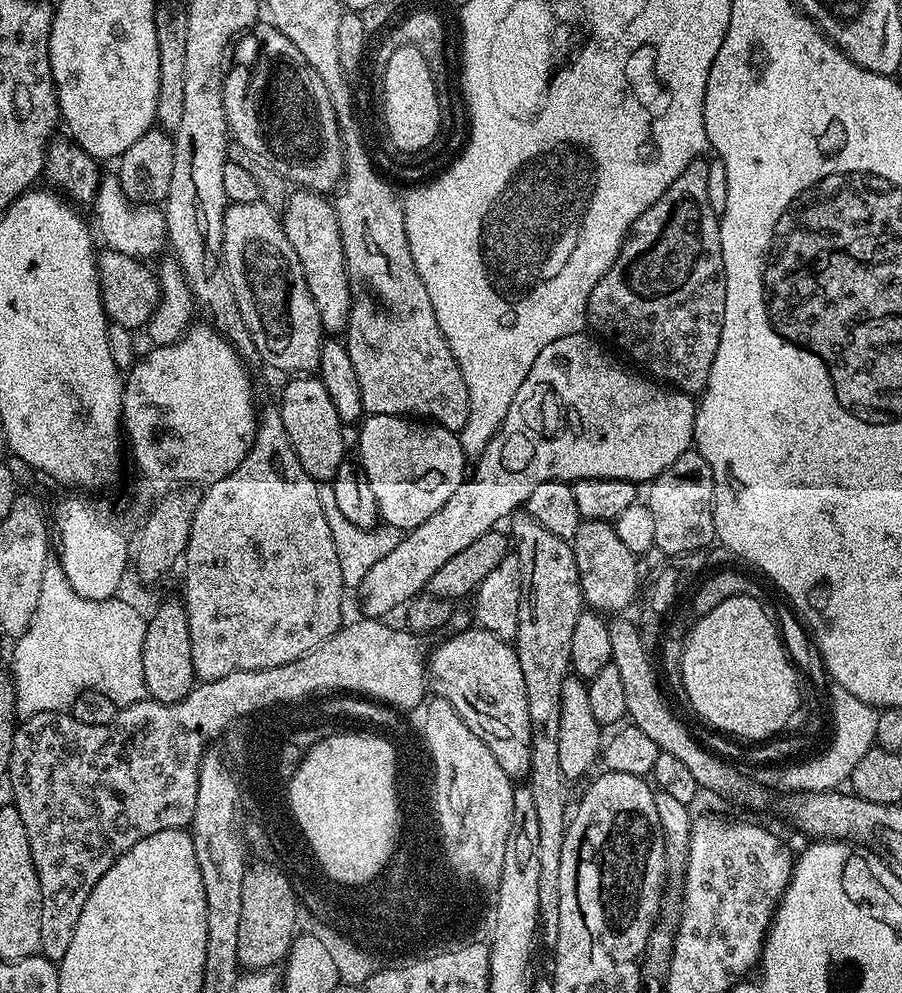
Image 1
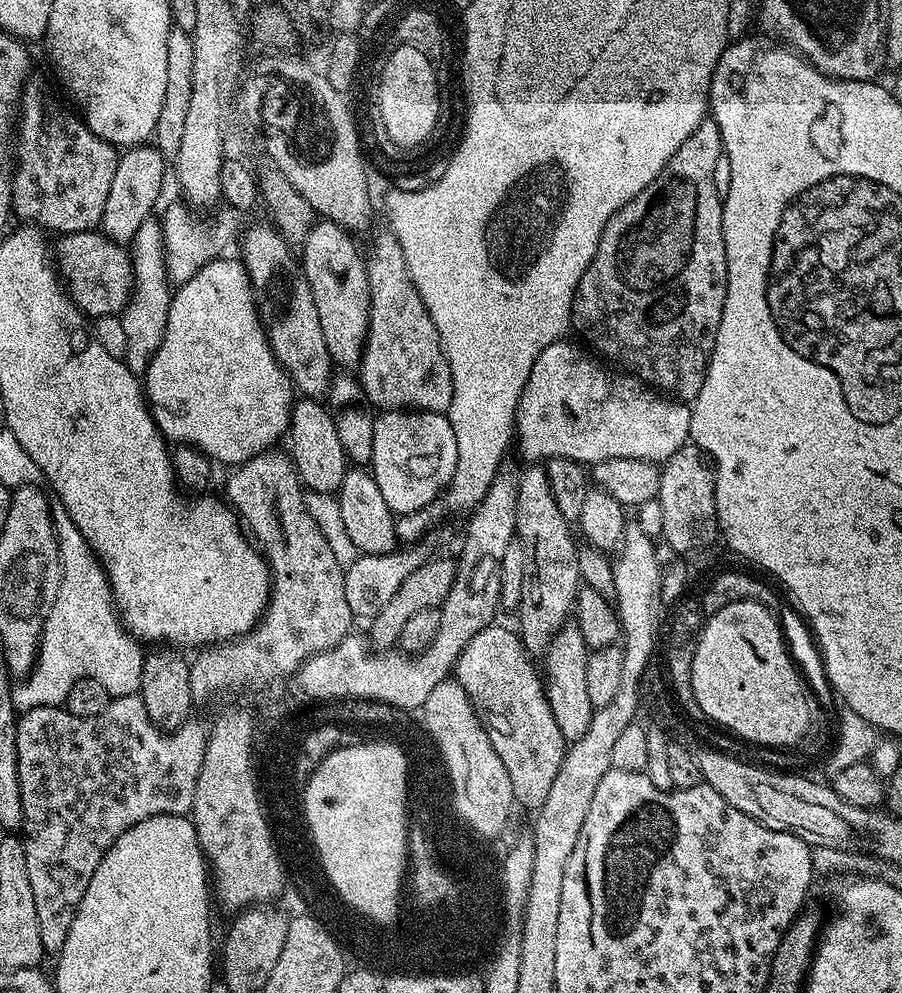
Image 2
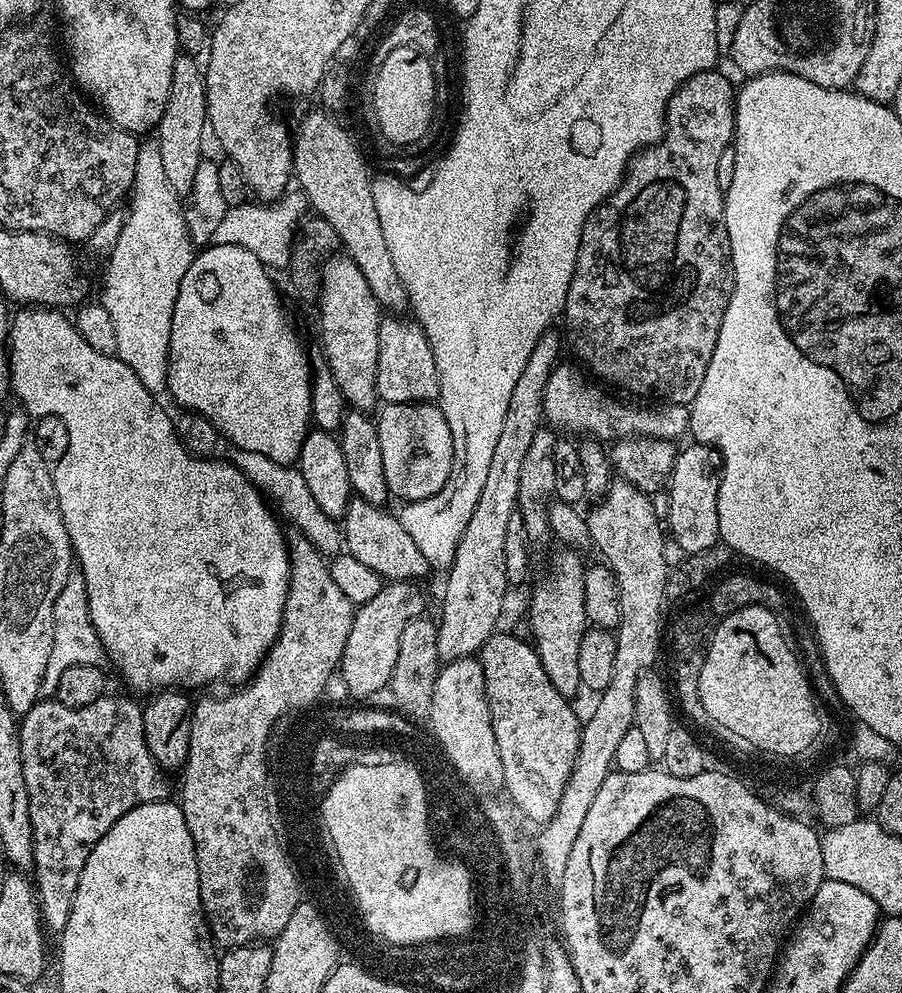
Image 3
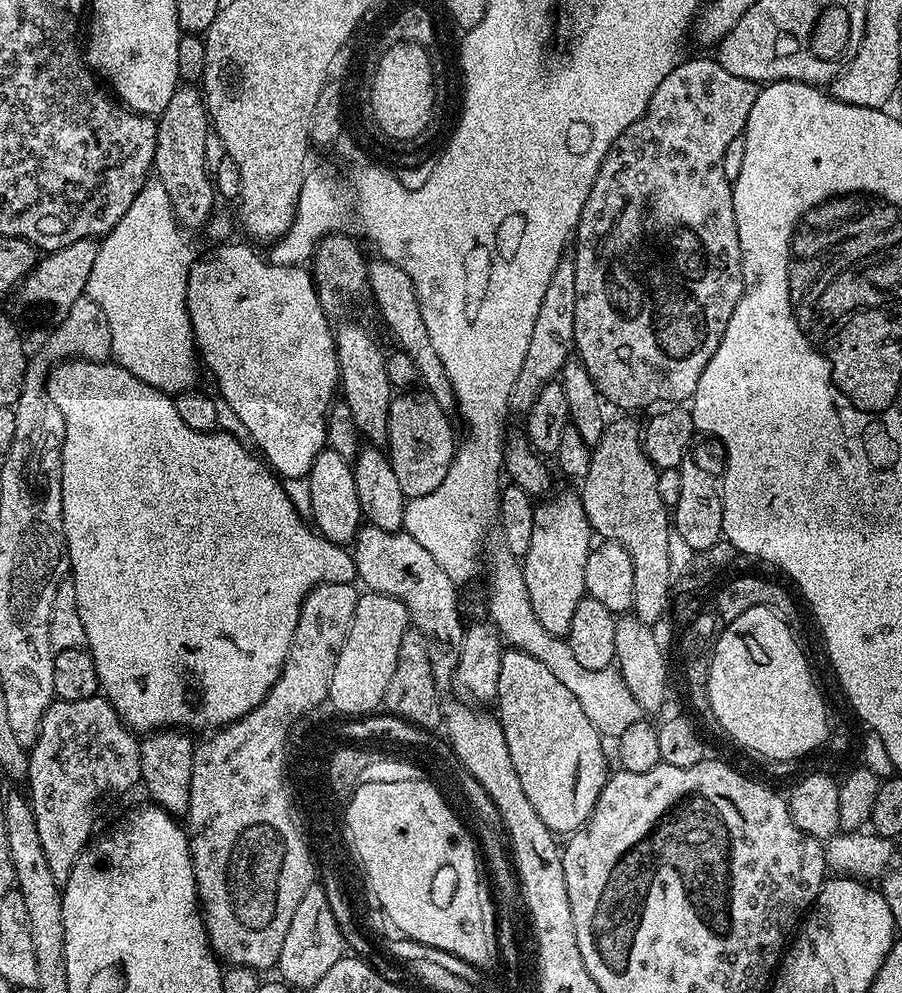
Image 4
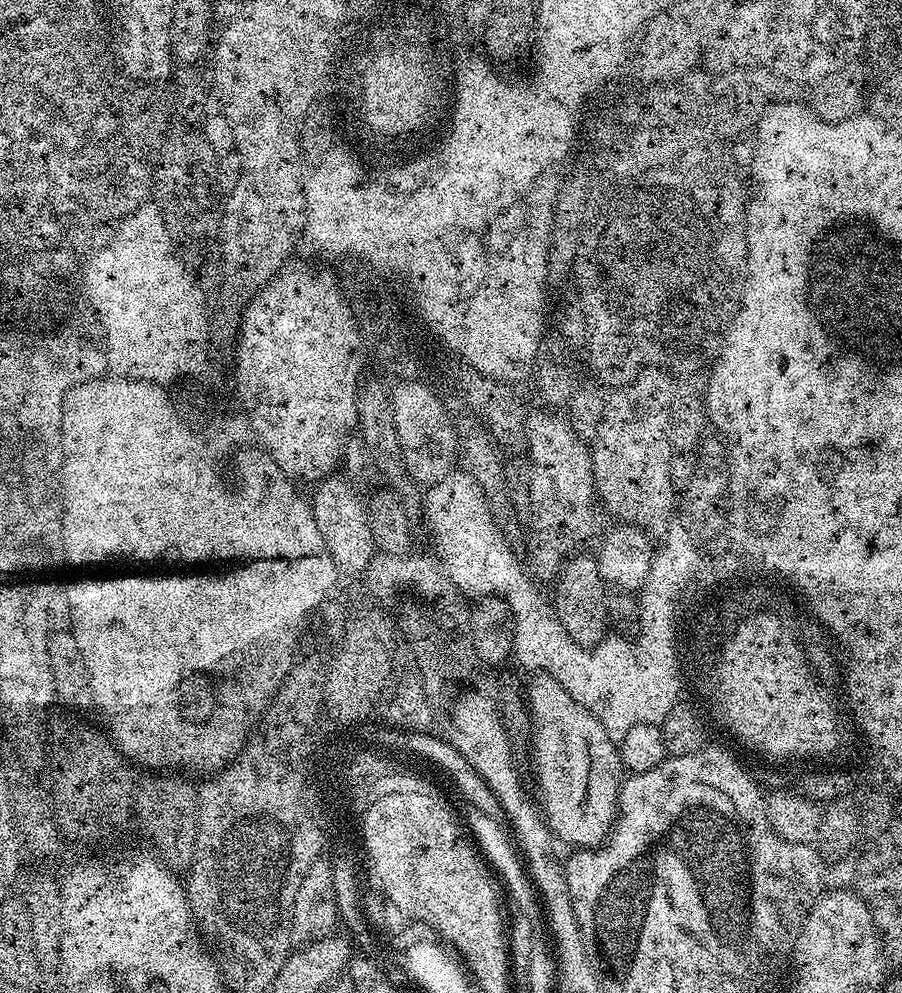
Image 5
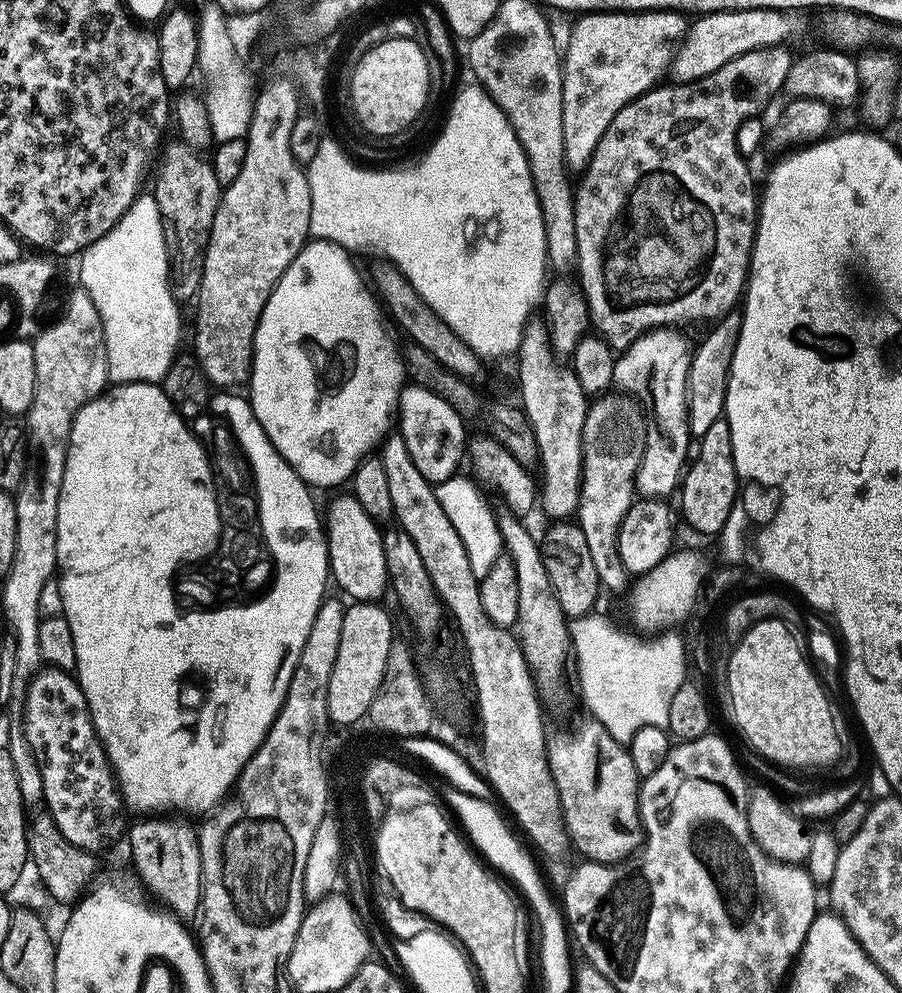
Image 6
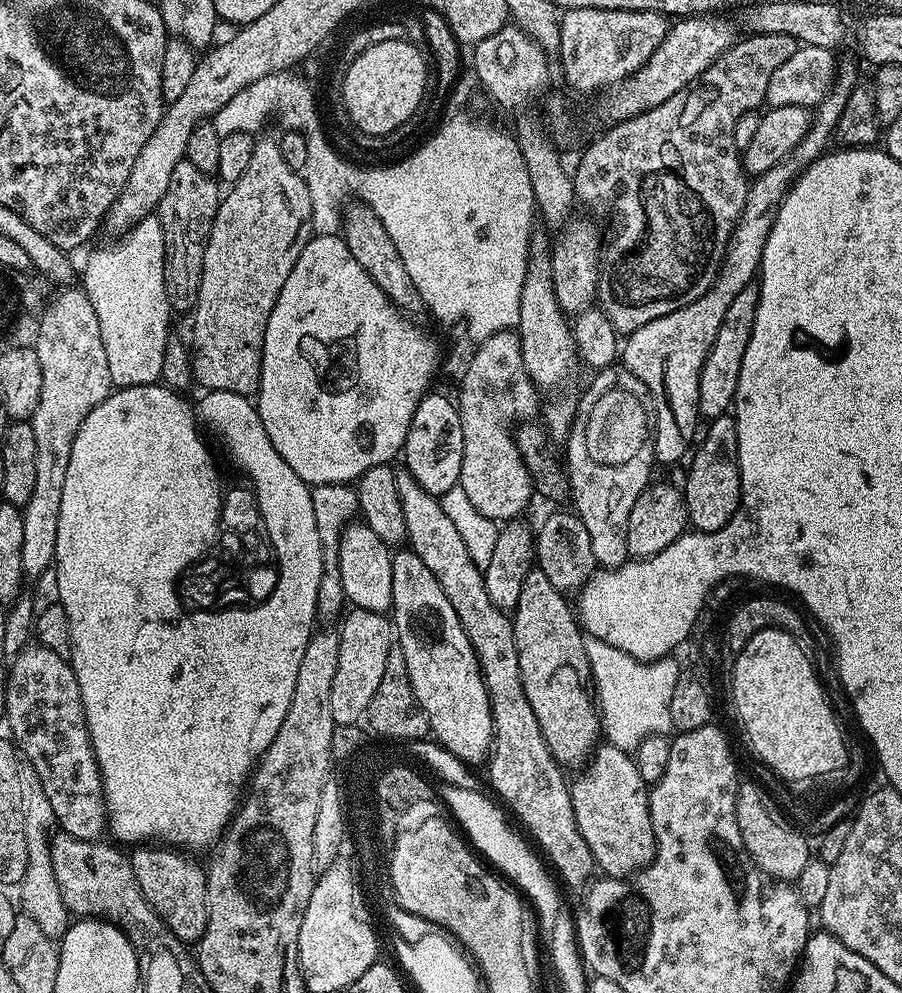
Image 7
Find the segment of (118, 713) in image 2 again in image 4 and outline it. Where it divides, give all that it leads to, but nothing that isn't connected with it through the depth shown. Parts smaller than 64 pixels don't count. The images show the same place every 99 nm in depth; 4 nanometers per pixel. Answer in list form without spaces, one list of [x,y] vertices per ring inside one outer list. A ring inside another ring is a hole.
[[[100,694],[81,700],[57,698],[52,701],[46,714],[42,714],[38,738],[28,753],[26,792],[38,822],[38,838],[42,841],[46,863],[57,884],[63,886],[68,881],[74,862],[93,839],[96,808],[92,803],[102,799],[107,792],[128,792],[140,783],[140,740],[137,733],[116,713],[111,702]]]

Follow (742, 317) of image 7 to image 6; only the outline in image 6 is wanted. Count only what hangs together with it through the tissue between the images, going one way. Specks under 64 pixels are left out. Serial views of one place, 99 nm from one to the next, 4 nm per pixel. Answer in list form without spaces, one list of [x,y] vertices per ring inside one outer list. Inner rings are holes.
[[[733,310],[728,312],[723,319],[717,321],[711,327],[713,328],[712,333],[697,348],[695,345],[692,352],[692,361],[690,362],[690,370],[688,371],[688,430],[693,437],[698,438],[702,434],[706,434],[706,430],[710,430],[710,425],[718,422],[724,415],[728,371],[730,370],[730,362],[734,358],[734,346],[738,342],[740,318],[741,313],[739,311]]]

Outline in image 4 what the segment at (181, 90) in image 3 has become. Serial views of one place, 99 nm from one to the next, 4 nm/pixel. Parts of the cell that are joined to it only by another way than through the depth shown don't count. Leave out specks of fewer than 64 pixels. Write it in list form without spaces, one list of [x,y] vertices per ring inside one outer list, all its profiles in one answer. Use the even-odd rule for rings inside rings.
[[[181,86],[176,89],[174,98],[170,98],[170,102],[166,106],[166,110],[161,112],[158,117],[158,123],[156,126],[156,158],[154,161],[154,176],[162,182],[162,186],[166,186],[166,194],[170,194],[170,206],[174,210],[176,215],[176,221],[180,224],[181,229],[189,230],[188,228],[200,228],[203,229],[207,225],[208,221],[212,219],[214,215],[214,209],[212,207],[218,204],[218,197],[214,187],[213,177],[210,175],[210,171],[206,164],[206,138],[210,134],[210,121],[208,118],[208,106],[206,103],[206,97],[199,87],[196,86]]]

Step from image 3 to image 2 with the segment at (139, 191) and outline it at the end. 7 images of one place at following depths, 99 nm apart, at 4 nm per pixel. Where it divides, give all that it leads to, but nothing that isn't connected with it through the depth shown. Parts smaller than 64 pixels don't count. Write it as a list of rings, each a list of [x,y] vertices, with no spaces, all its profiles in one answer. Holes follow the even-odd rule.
[[[149,218],[146,222],[142,222],[142,226],[138,226],[138,234],[132,239],[130,245],[134,295],[120,316],[122,327],[126,329],[126,354],[123,361],[131,372],[137,374],[143,374],[148,369],[149,362],[160,349],[162,338],[166,334],[166,322],[174,292],[170,287],[164,253],[161,221]]]

